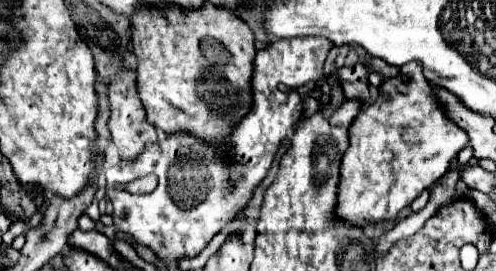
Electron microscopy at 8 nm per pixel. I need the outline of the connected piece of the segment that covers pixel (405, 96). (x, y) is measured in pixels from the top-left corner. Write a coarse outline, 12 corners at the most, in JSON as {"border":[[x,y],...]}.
{"border":[[421,64],[349,128],[335,218],[395,220],[467,134]]}

